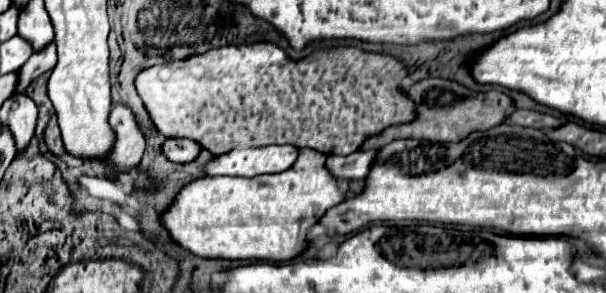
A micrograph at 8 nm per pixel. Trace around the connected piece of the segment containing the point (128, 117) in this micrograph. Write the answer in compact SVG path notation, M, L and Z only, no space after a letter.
M127 104L113 106L109 124L117 132L117 144L109 160L95 160L91 164L97 176L113 180L115 172L131 172L133 168L137 168L145 150L145 136L135 120L133 110Z

